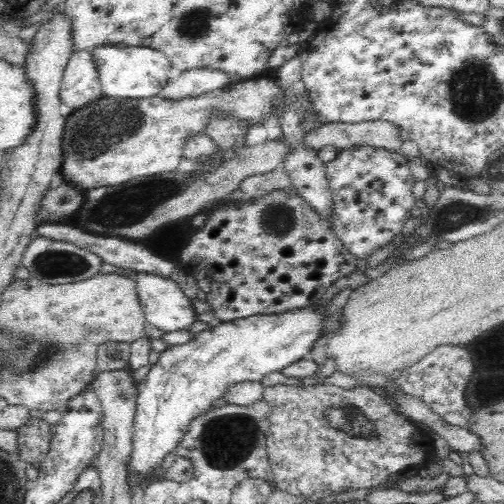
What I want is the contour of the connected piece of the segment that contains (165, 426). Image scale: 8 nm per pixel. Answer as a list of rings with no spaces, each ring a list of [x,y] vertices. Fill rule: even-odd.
[[[314,305],[305,306],[297,311],[286,311],[273,315],[254,315],[246,318],[219,322],[212,328],[192,333],[192,338],[184,344],[168,346],[160,352],[158,360],[150,364],[149,371],[140,383],[137,383],[137,398],[135,418],[133,420],[133,436],[131,451],[127,461],[129,476],[128,493],[132,493],[135,483],[146,488],[147,481],[158,477],[158,470],[164,471],[165,456],[174,452],[186,436],[192,421],[204,416],[206,412],[214,409],[214,402],[225,398],[229,386],[243,382],[258,382],[270,374],[281,371],[282,368],[302,358],[308,357],[314,340],[320,334],[330,334],[340,328],[340,316],[326,316],[324,312],[314,308]]]

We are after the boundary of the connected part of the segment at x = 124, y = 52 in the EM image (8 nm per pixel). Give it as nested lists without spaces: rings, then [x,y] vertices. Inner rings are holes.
[[[99,45],[90,51],[99,83],[104,96],[113,99],[143,99],[156,96],[162,86],[166,86],[168,70],[171,69],[168,58],[154,48],[143,46]]]

